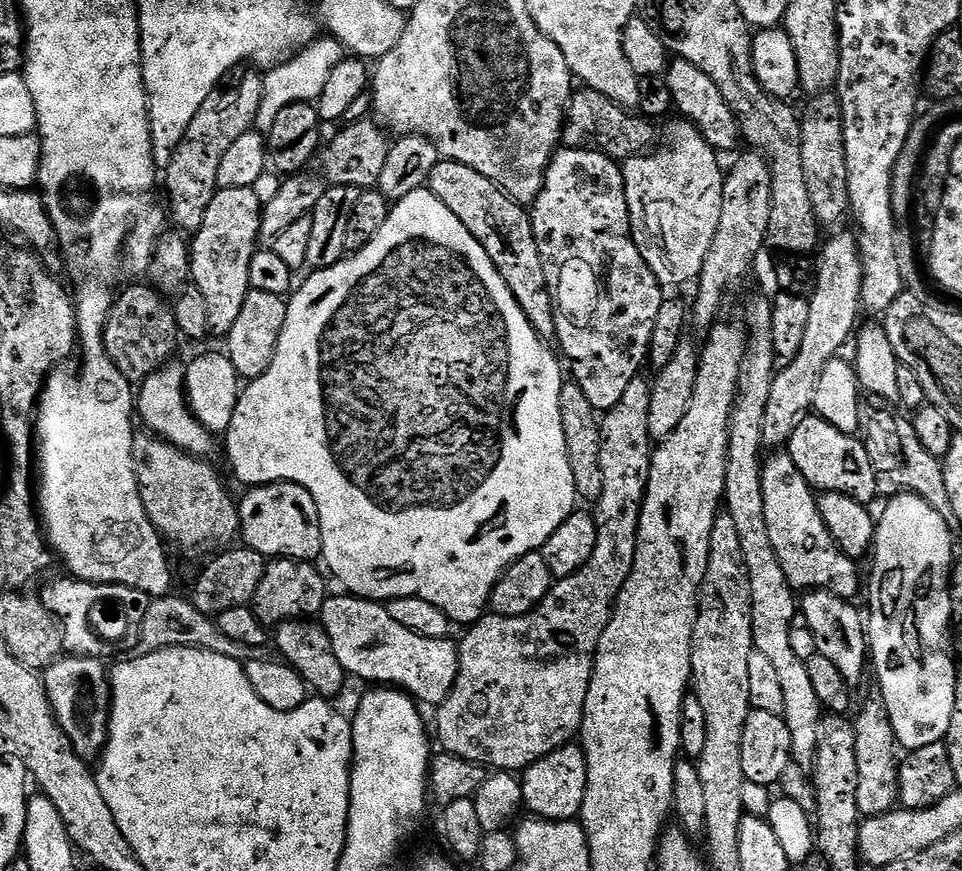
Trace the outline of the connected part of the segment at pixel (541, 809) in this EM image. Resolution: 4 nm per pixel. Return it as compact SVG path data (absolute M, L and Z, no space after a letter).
M579 743L563 744L546 758L534 762L523 769L524 786L523 807L528 808L533 817L541 820L576 820L582 810L582 802L586 798L588 785L588 767L584 757L584 749Z

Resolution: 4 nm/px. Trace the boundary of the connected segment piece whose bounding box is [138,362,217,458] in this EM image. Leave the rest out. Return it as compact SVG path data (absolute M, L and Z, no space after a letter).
M169 362L156 373L150 374L138 388L138 416L144 419L149 433L155 434L167 444L173 444L181 452L188 452L192 456L201 458L211 457L216 448L217 437L203 428L196 421L196 415L188 407L188 394L184 388L183 367L179 368L176 362Z

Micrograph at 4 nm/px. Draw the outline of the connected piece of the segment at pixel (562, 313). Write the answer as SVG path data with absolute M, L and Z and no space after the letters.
M557 147L544 175L542 190L535 202L530 205L530 215L534 238L538 242L538 254L542 254L542 266L546 270L546 282L552 295L552 309L556 315L556 340L561 348L559 351L562 356L562 351L564 351L565 357L563 356L563 359L565 361L568 359L572 363L571 379L578 386L582 386L582 394L586 394L590 406L600 414L609 412L611 408L618 406L626 386L630 386L630 382L634 382L634 378L641 375L642 369L640 367L645 367L650 338L654 334L654 318L658 318L658 306L662 306L662 302L666 299L665 289L656 281L650 266L646 266L638 246L632 241L632 227L628 221L628 207L624 194L624 174L621 165L606 154L594 152L590 148Z

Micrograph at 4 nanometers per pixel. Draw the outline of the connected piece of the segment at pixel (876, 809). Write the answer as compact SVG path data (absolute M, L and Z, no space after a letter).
M879 695L872 697L860 708L860 717L855 717L856 757L858 758L858 810L861 817L880 816L897 807L900 795L900 770L898 745L888 711Z

